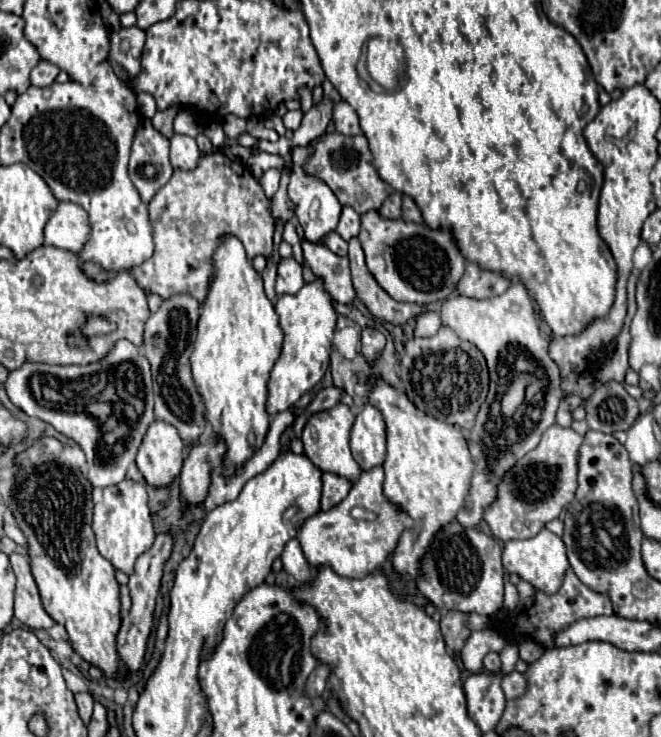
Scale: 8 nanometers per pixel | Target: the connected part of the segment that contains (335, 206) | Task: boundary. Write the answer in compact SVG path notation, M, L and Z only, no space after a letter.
M312 140L306 146L296 146L292 150L294 170L290 172L290 184L288 184L288 196L292 198L292 202L296 206L294 214L298 214L298 222L302 224L306 240L310 240L310 242L318 242L330 230L336 230L336 224L338 224L338 218L340 218L340 210L342 210L342 206L340 206L338 198L334 196L334 192L322 180L318 180L316 176L306 172L306 160L312 156L312 152L314 152L312 146L314 144L316 144L316 140Z

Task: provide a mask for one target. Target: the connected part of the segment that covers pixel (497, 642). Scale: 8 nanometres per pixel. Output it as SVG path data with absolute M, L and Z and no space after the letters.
M492 628L472 632L472 636L468 638L468 642L460 654L464 668L470 672L480 672L484 656L488 652L500 652L504 648L504 644L506 644L506 640L502 638L502 634L498 634Z

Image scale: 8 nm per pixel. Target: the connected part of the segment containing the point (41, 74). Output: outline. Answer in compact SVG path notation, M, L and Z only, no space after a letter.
M40 60L34 70L30 72L30 82L32 86L50 86L54 82L54 78L58 76L58 66L54 66L52 62L46 62L46 60Z

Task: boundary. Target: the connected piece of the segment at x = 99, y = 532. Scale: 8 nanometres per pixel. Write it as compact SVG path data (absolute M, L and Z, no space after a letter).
M126 478L114 486L106 486L102 500L94 506L92 528L94 528L96 542L98 542L98 552L106 560L110 560L116 570L122 570L124 574L130 576L134 572L136 558L140 554L144 554L146 550L150 550L150 546L154 544L154 538L156 538L144 484L138 484L130 478Z

